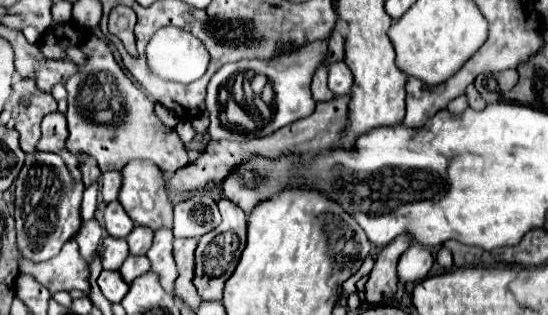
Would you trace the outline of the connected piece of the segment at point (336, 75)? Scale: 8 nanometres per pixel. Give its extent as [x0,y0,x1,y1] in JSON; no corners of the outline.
[329,62,353,96]

